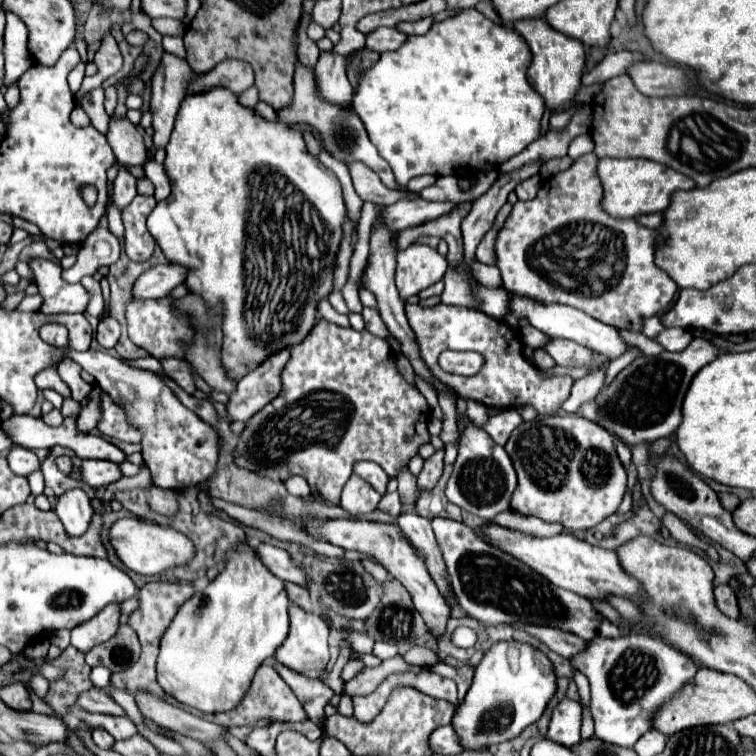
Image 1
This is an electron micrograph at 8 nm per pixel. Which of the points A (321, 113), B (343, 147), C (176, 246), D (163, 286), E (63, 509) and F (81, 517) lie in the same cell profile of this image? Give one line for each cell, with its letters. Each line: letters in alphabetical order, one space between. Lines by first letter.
A B
C
D
E F

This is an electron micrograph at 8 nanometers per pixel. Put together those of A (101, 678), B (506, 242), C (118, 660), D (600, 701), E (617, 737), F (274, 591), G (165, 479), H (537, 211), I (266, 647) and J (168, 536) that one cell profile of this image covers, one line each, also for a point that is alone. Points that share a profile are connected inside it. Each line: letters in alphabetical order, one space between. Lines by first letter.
A
B H
C
D E
F I
G
J

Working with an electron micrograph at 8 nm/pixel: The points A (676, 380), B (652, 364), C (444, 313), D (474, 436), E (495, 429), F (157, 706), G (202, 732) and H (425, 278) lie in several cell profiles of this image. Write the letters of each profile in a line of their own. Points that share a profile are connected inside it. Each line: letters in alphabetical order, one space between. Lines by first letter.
A B
C
D
E
F G
H

